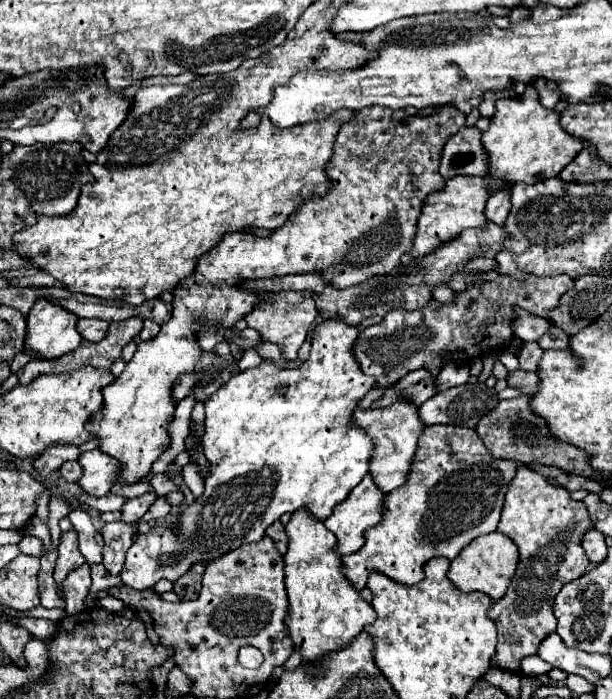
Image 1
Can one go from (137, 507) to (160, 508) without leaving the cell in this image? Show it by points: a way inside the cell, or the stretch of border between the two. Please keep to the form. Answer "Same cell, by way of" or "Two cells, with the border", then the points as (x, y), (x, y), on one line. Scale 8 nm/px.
Two cells, with the border (138, 524), (138, 520), (141, 517), (143, 517), (143, 515), (145, 515), (147, 511), (149, 511), (150, 507), (157, 500), (157, 495)

